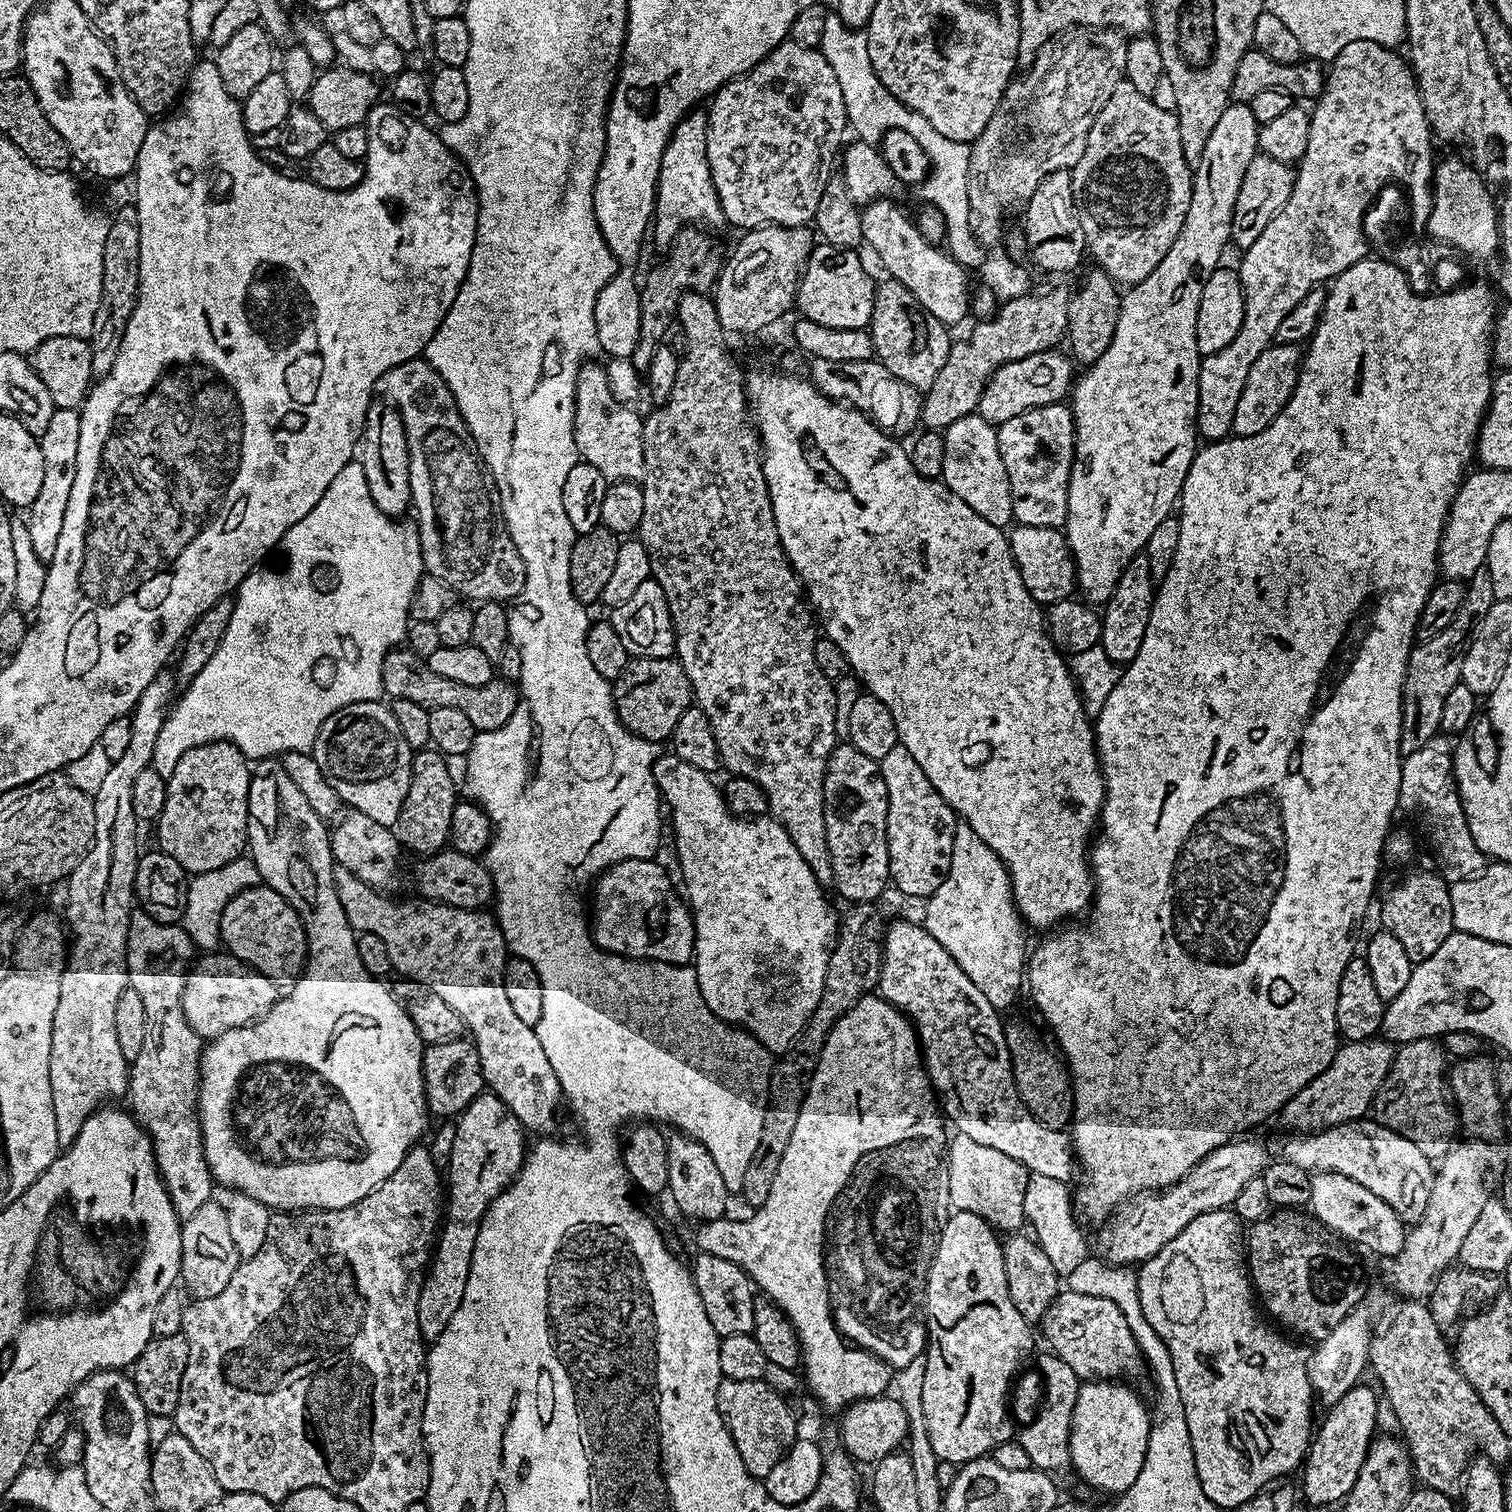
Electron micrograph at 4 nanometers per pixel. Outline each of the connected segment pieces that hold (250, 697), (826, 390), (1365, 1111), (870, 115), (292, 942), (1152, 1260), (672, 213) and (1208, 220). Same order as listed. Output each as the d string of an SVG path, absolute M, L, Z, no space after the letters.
M353 458L346 466L342 466L342 470L335 476L334 482L330 482L330 486L326 486L326 494L322 494L322 498L318 498L314 510L310 510L310 514L306 514L306 518L302 518L302 522L294 522L294 526L290 526L290 530L286 530L286 534L278 545L280 557L277 558L276 564L270 565L269 568L264 568L265 566L253 568L251 574L236 589L230 614L230 626L226 626L222 646L218 646L214 658L210 658L210 662L206 662L202 674L198 674L198 678L194 678L191 684L179 693L178 699L165 718L162 734L158 734L158 743L154 746L154 758L150 767L160 777L167 782L170 774L174 774L174 766L178 766L178 758L182 758L182 754L186 754L186 750L194 750L196 746L209 744L215 740L230 741L234 746L238 746L238 750L252 762L266 760L290 751L311 753L314 742L318 738L318 730L322 730L322 722L326 722L326 718L330 718L330 714L358 702L379 701L385 695L382 682L384 660L388 657L389 652L405 643L410 623L412 599L420 580L426 575L424 559L420 553L419 530L416 529L415 523L400 523L404 522L382 514L378 510L378 506L374 506L374 502L370 498L370 486L366 486L366 474L359 459Z
M811 357L807 375L817 390L831 400L843 402L865 413L873 424L877 424L889 436L904 438L915 424L921 423L922 393L914 386L894 378L886 366L873 358L862 362L830 362L826 358Z
M1383 1038L1341 1043L1330 1066L1284 1104L1278 1121L1289 1133L1311 1134L1367 1117L1395 1058L1396 1048Z
M829 14L826 18L826 30L822 30L819 49L838 77L838 86L842 86L848 123L851 131L857 132L855 135L859 141L879 145L883 135L890 129L905 130L911 136L932 134L928 132L930 122L926 118L910 111L906 105L898 102L898 98L894 98L894 94L890 94L890 90L886 90L886 86L882 86L870 62L868 38L863 31L847 28L840 16Z
M267 886L247 888L230 898L222 914L220 938L231 955L271 980L292 982L304 970L308 956L304 923L286 898Z
M1226 1208L1198 1214L1198 1218L1194 1218L1194 1222L1190 1222L1190 1226L1186 1226L1182 1234L1178 1234L1178 1238L1166 1242L1166 1246L1162 1246L1158 1254L1154 1254L1139 1265L1136 1272L1136 1285L1142 1314L1146 1322L1154 1326L1154 1334L1158 1334L1158 1338L1162 1338L1162 1342L1166 1344L1166 1350L1170 1352L1170 1362L1174 1364L1174 1378L1178 1378L1178 1394L1182 1394L1182 1406L1186 1410L1186 1426L1194 1450L1194 1466L1198 1470L1198 1482L1202 1482L1202 1490L1206 1498L1210 1498L1210 1502L1220 1510L1231 1510L1234 1506L1257 1496L1262 1489L1269 1487L1277 1478L1287 1477L1284 1476L1287 1472L1292 1472L1295 1468L1297 1471L1303 1465L1304 1457L1308 1455L1308 1446L1314 1435L1314 1420L1312 1424L1314 1393L1312 1383L1308 1381L1309 1349L1291 1344L1287 1340L1289 1337L1283 1331L1275 1327L1268 1328L1269 1321L1262 1315L1254 1299L1252 1277L1248 1275L1246 1236L1242 1228L1240 1232L1240 1227L1242 1227L1240 1217L1235 1211Z
M704 110L687 112L674 126L671 138L662 150L660 173L656 183L656 210L650 225L650 240L664 250L671 249L677 234L684 228L725 227L724 211L710 174L708 161L708 114Z
M1244 102L1229 103L1228 109L1218 118L1218 126L1214 126L1210 138L1206 141L1206 150L1202 150L1202 158L1194 165L1192 177L1192 197L1190 210L1186 210L1186 222L1182 222L1182 230L1178 230L1178 238L1174 238L1174 246L1166 250L1166 258L1154 266L1152 273L1145 280L1131 285L1123 293L1120 301L1120 317L1118 330L1114 330L1114 338L1110 346L1106 346L1106 354L1098 358L1093 364L1087 365L1084 372L1075 377L1070 393L1070 407L1072 417L1076 420L1076 461L1072 463L1072 473L1068 483L1068 517L1063 526L1063 534L1068 539L1068 548L1072 551L1072 560L1076 564L1076 587L1082 593L1083 599L1093 606L1103 606L1114 594L1118 586L1118 578L1122 578L1122 570L1134 557L1143 553L1146 542L1150 542L1150 534L1154 534L1158 522L1173 515L1180 499L1180 491L1186 482L1186 474L1190 470L1192 460L1198 451L1198 433L1196 431L1196 418L1200 411L1198 406L1198 374L1202 359L1196 341L1196 323L1198 322L1198 302L1202 298L1202 286L1208 276L1221 267L1220 255L1224 247L1229 247L1232 238L1232 215L1234 202L1238 202L1238 186L1242 186L1242 178L1246 178L1246 166L1258 154L1260 142L1260 129L1257 125L1251 107Z

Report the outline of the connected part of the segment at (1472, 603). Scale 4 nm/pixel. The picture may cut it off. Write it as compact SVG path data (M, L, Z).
M1487 567L1479 568L1467 581L1464 589L1464 601L1454 614L1454 622L1446 630L1434 634L1434 638L1420 640L1415 645L1408 659L1408 669L1404 675L1404 712L1402 713L1402 730L1400 731L1400 747L1404 750L1421 748L1426 741L1440 732L1442 722L1442 706L1450 695L1454 685L1460 683L1462 674L1462 658L1468 649L1468 641L1472 631L1482 614L1490 610L1496 599L1490 587L1490 574Z

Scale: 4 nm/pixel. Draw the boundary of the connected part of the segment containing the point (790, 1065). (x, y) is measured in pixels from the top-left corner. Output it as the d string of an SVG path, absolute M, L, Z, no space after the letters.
M872 902L853 903L849 907L852 909L842 916L836 944L826 966L822 998L818 998L818 1006L814 1014L810 1014L798 1038L772 1065L772 1077L768 1083L768 1105L764 1107L762 1118L762 1138L758 1138L758 1150L754 1150L754 1158L750 1158L750 1166L746 1166L746 1174L738 1177L740 1192L749 1204L749 1209L760 1208L762 1202L766 1202L766 1194L770 1194L770 1182L774 1182L774 1174L778 1174L778 1162L782 1162L782 1154L786 1154L786 1145L790 1143L790 1134L794 1134L798 1114L802 1114L804 1096L808 1093L814 1070L834 1022L838 1022L838 1018L842 1018L846 1010L853 1008L865 994L877 991L884 957L886 920L880 917L876 907Z

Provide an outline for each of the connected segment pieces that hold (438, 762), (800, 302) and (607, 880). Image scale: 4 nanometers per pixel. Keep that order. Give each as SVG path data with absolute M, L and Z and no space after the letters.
M420 750L412 757L412 777L410 790L406 790L406 802L402 802L402 814L394 825L396 840L405 849L417 852L423 858L439 852L448 844L450 817L458 803L456 784L452 781L452 772L448 769L449 761L435 750Z
M823 242L813 247L804 272L800 275L800 289L796 292L795 307L798 312L800 308L799 315L803 319L818 322L818 326L830 326L834 330L867 329L871 325L877 281L872 280L871 274L864 269L860 254L855 248L835 248L834 245Z
M655 859L623 860L595 881L596 913L591 913L590 931L596 945L604 952L627 956L630 960L684 966L693 959L696 951L696 924L692 920L692 909L688 907L685 897L672 889L672 880L668 877L667 870L656 863Z

